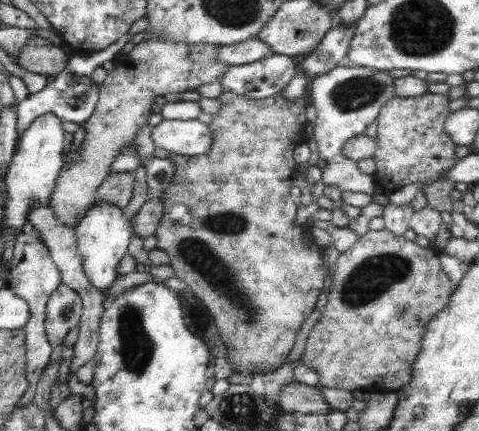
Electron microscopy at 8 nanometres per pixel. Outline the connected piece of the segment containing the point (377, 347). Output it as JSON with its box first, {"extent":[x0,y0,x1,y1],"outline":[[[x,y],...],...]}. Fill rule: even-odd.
{"extent":[303,228,454,393],"outline":[[[386,228],[380,231],[369,229],[363,236],[357,238],[351,248],[339,255],[335,273],[332,276],[331,293],[329,294],[327,304],[323,312],[321,312],[319,322],[311,330],[303,351],[303,366],[307,366],[311,371],[319,374],[318,384],[320,388],[335,388],[350,392],[355,390],[355,388],[359,388],[370,393],[379,392],[383,388],[397,391],[411,380],[411,366],[419,353],[421,338],[424,336],[426,325],[435,317],[435,314],[438,314],[440,310],[448,306],[452,291],[454,290],[449,276],[441,268],[438,255],[439,251],[435,247],[422,248],[417,243],[406,240],[404,236],[397,236]]]}

